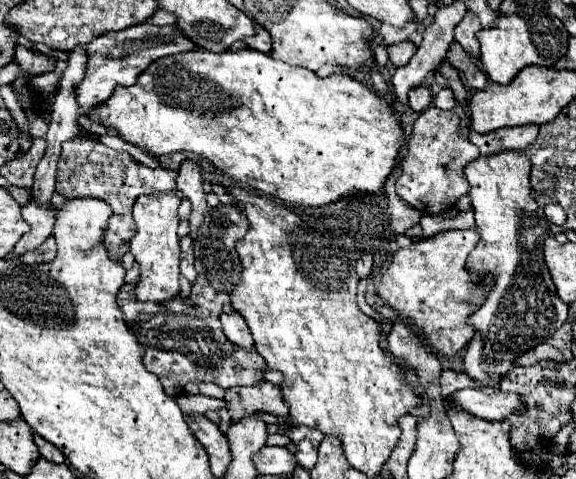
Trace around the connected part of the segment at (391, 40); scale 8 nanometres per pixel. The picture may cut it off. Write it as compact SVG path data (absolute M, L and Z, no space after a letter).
M414 18L414 20L405 29L397 29L389 25L389 31L387 29L387 32L384 32L384 41L389 44L395 44L408 40L409 36L416 31L416 21L417 19Z

